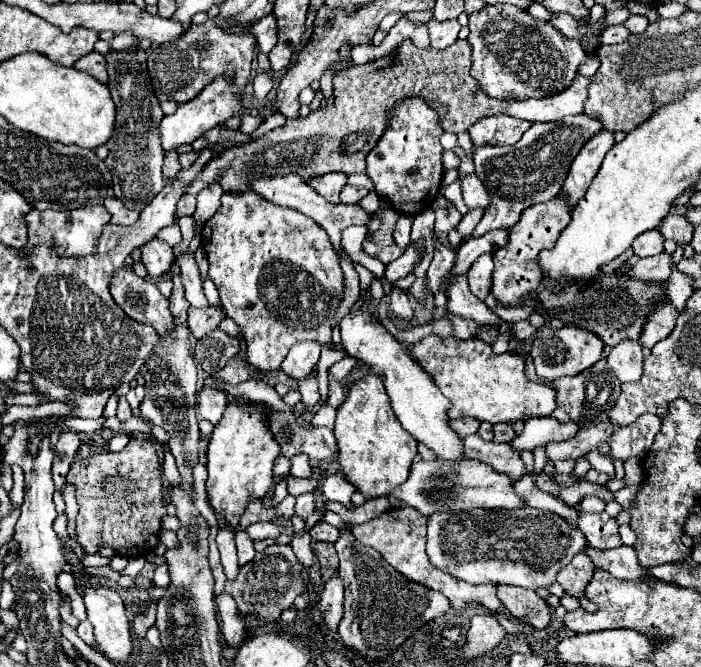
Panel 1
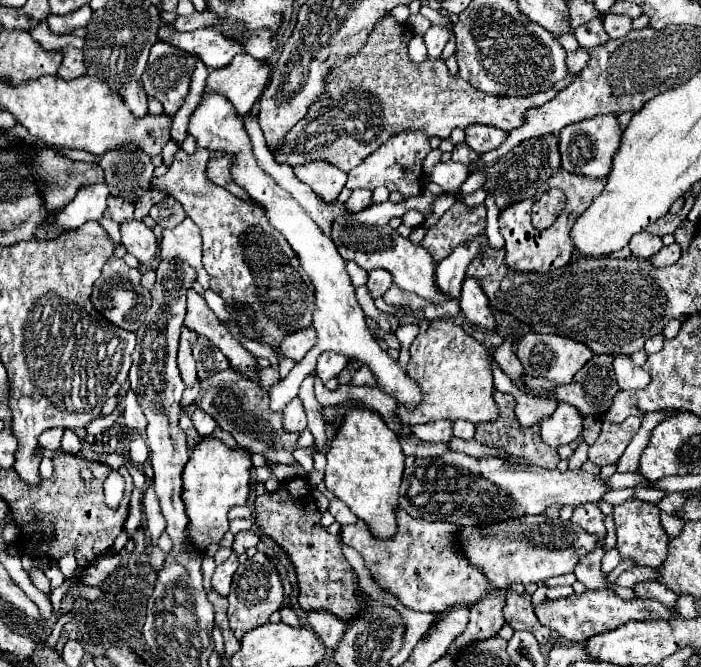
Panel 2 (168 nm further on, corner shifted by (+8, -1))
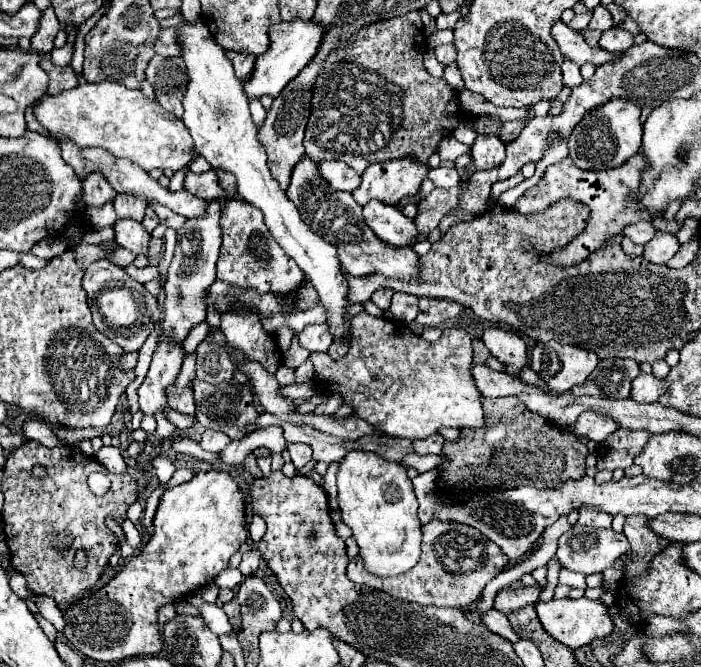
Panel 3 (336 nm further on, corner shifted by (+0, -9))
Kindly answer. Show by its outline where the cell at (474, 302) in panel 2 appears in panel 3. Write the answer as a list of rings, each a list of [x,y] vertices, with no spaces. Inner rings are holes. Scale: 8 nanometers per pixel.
[[[486,327],[482,341],[490,353],[508,367],[510,375],[516,377],[516,373],[526,365],[526,343],[518,333],[502,327]]]

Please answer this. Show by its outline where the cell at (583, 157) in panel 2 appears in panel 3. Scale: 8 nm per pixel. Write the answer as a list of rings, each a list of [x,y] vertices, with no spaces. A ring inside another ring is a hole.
[[[608,101],[608,105],[602,105],[596,113],[588,113],[588,117],[576,125],[568,139],[568,149],[576,167],[586,171],[606,171],[624,165],[632,155],[636,155],[640,151],[640,141],[640,107],[630,101]]]

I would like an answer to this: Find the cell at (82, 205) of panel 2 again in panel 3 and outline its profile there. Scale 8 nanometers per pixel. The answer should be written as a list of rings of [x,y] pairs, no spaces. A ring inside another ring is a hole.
[[[94,173],[92,177],[86,177],[82,181],[84,185],[84,199],[88,199],[90,207],[102,207],[108,201],[116,199],[116,191],[104,181],[104,177],[100,177],[100,173]]]

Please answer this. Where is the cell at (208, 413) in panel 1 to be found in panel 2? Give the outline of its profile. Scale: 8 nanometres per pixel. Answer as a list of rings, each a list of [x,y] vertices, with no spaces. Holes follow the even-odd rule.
[[[196,409],[196,411],[194,411],[192,423],[194,423],[196,431],[200,433],[200,437],[208,437],[208,435],[216,429],[216,421],[212,421],[212,417],[208,417],[202,409]]]

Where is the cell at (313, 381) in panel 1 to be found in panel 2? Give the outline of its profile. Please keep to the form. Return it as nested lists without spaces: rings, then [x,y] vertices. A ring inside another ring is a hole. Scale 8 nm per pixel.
[[[294,397],[282,413],[284,413],[284,427],[288,427],[290,433],[300,435],[306,429],[306,425],[308,425],[306,423],[306,413],[304,413],[302,401],[298,397]]]

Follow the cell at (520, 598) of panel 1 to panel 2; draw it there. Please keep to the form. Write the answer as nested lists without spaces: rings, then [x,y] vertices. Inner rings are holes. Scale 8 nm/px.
[[[508,591],[508,599],[504,605],[504,617],[510,627],[526,629],[526,631],[534,633],[534,637],[538,639],[538,645],[546,645],[550,641],[550,629],[540,625],[540,621],[536,619],[534,605],[532,605],[528,593]]]

